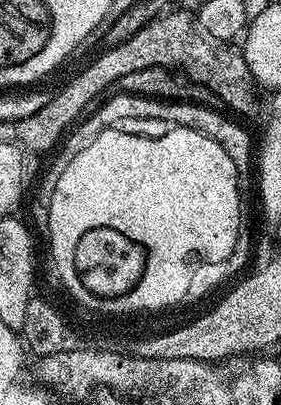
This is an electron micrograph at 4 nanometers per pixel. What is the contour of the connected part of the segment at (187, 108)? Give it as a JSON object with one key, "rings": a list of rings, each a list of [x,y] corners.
{"rings":[[[120,92],[114,94],[114,98],[106,97],[92,113],[82,117],[66,133],[63,141],[56,147],[55,153],[48,159],[48,161],[50,160],[49,167],[46,168],[45,175],[42,176],[41,183],[37,186],[37,195],[33,198],[34,223],[32,222],[32,225],[34,227],[36,227],[35,225],[41,226],[41,228],[48,227],[51,196],[55,192],[55,184],[59,180],[59,176],[63,176],[63,168],[67,168],[67,164],[71,164],[71,160],[75,160],[75,156],[79,156],[79,152],[83,152],[83,148],[87,148],[87,144],[91,144],[91,140],[95,140],[95,136],[99,136],[104,130],[111,130],[120,127],[122,124],[129,124],[125,122],[137,122],[140,118],[150,118],[153,122],[169,122],[165,124],[172,124],[174,127],[185,126],[188,130],[206,134],[211,140],[215,140],[221,145],[223,152],[227,152],[227,156],[231,156],[231,160],[237,169],[237,184],[242,191],[249,192],[252,186],[254,189],[255,146],[249,143],[248,132],[239,123],[232,122],[228,118],[228,116],[230,117],[228,113],[200,106],[197,102],[145,98],[142,94],[123,94]]]}

